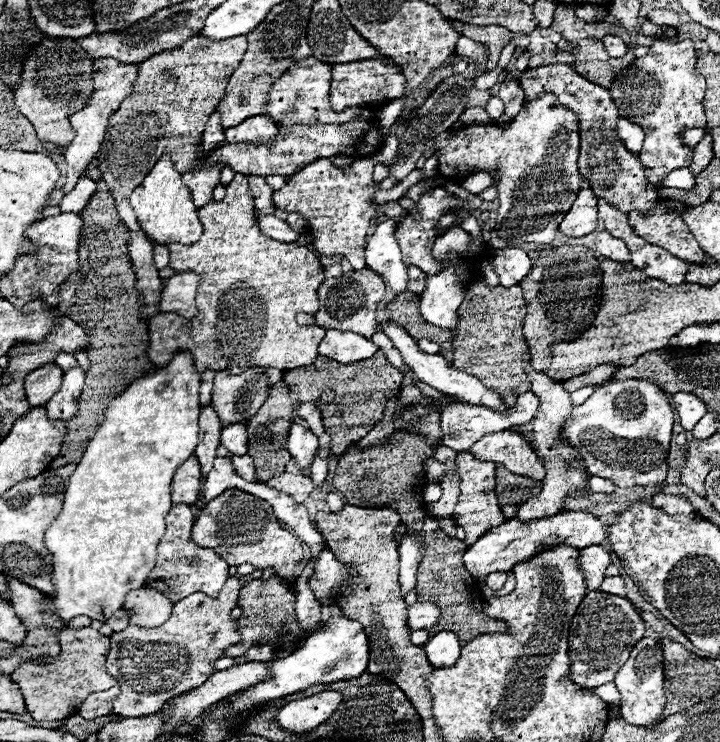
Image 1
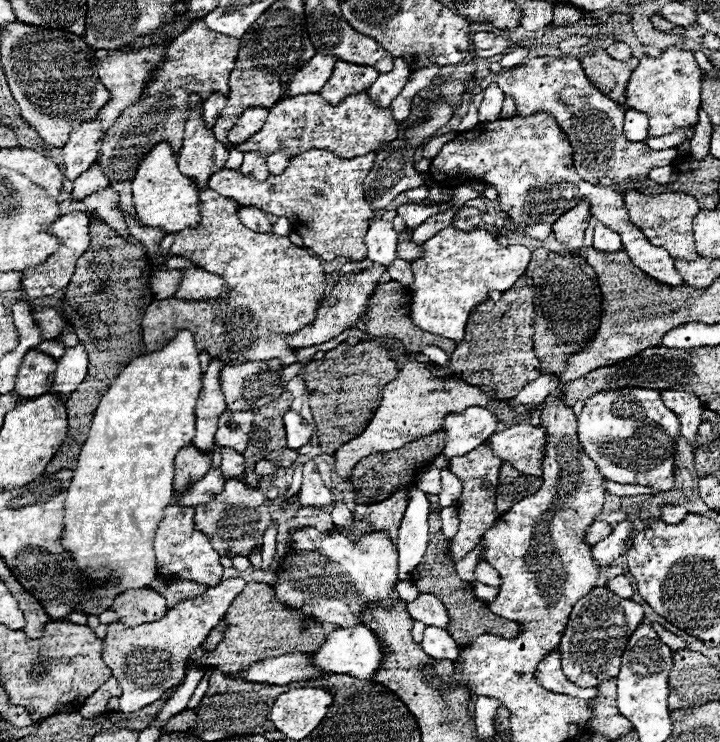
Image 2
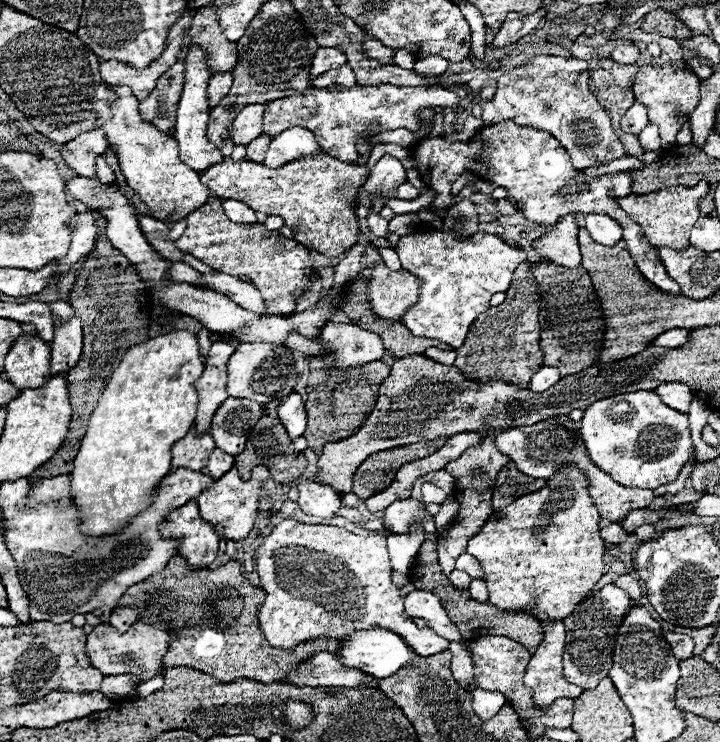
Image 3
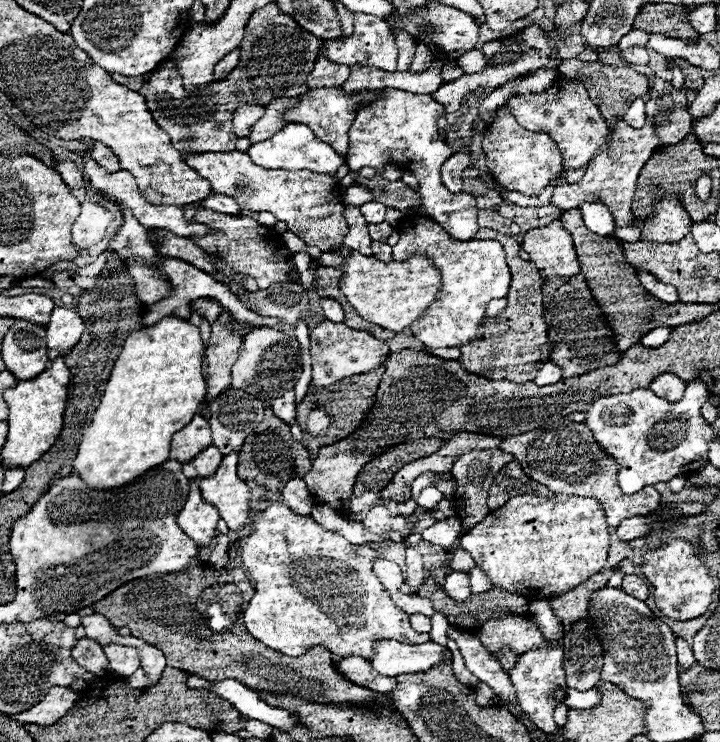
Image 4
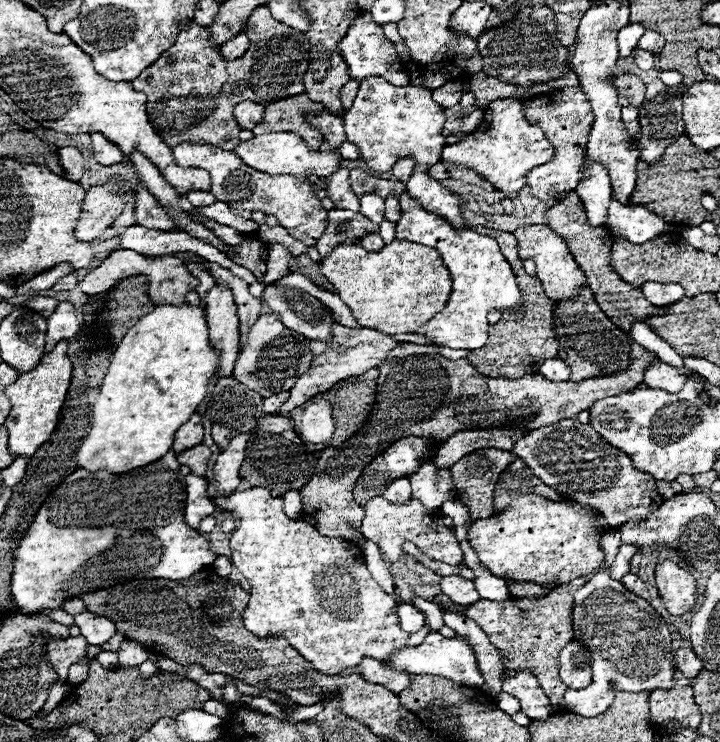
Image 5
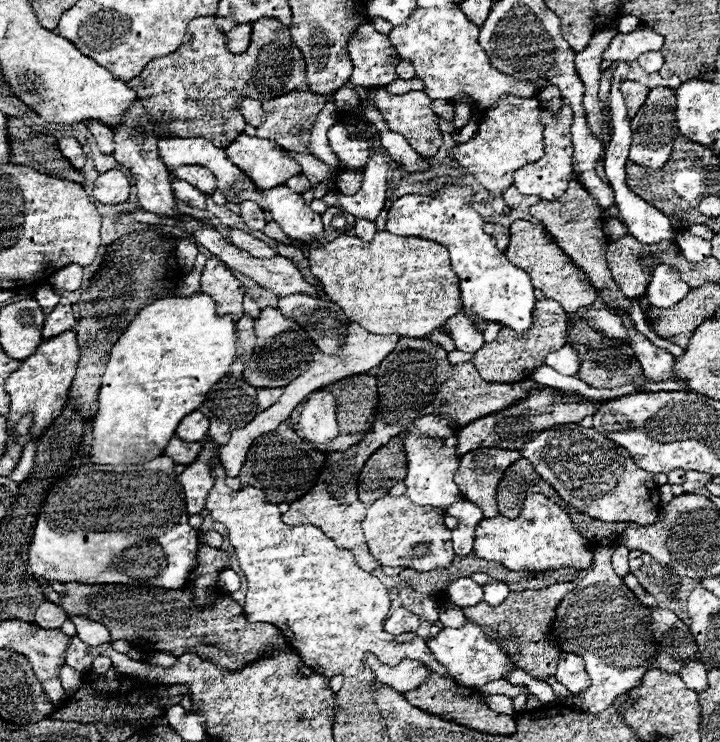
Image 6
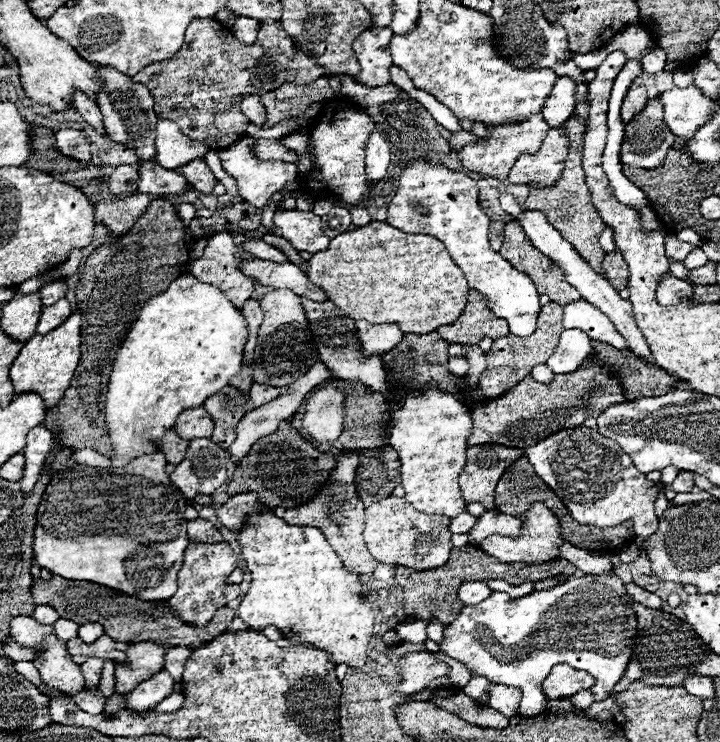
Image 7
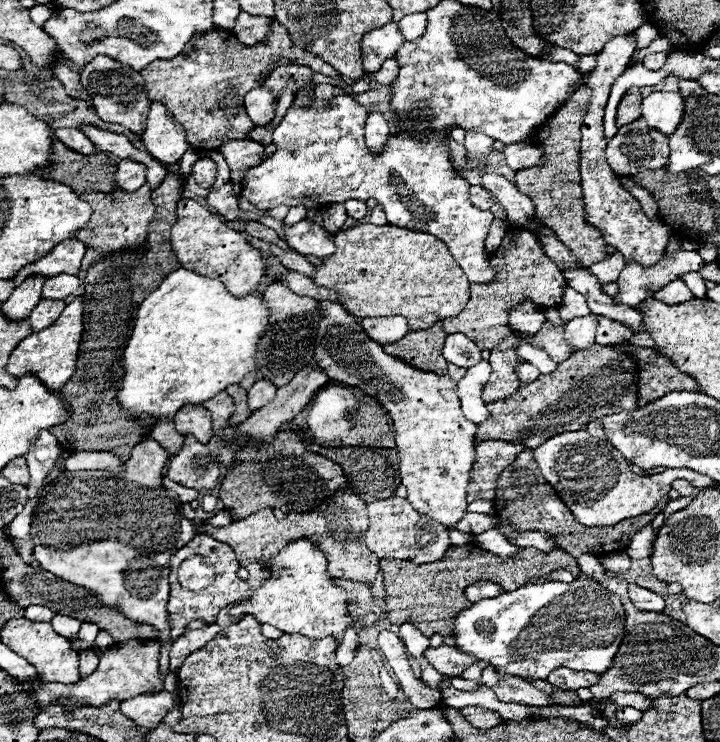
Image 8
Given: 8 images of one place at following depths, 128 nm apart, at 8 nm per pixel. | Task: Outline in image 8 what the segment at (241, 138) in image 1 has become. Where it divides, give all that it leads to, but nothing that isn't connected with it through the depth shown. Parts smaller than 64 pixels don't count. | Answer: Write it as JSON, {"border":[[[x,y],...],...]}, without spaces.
{"border":[[[264,86],[250,90],[244,98],[244,106],[250,120],[256,126],[266,126],[274,118],[274,100],[272,100],[272,94],[268,94]]]}

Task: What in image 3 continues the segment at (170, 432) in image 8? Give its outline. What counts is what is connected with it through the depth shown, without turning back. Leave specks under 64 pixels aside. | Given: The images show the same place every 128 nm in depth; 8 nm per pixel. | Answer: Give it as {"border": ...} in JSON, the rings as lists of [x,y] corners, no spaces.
{"border":[[[216,448],[212,454],[210,454],[210,460],[208,460],[208,470],[210,470],[210,476],[214,480],[222,478],[230,468],[234,468],[234,456],[222,452],[220,448]]]}

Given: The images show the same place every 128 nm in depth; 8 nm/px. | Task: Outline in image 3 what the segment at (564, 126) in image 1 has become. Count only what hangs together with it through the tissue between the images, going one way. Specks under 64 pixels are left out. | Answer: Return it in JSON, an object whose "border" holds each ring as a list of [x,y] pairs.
{"border":[[[510,120],[498,122],[492,126],[482,126],[476,130],[476,134],[468,142],[448,142],[444,138],[432,138],[422,140],[416,146],[412,146],[412,158],[420,164],[420,176],[424,184],[438,192],[436,200],[432,202],[434,210],[440,210],[452,201],[450,190],[454,180],[458,180],[464,172],[478,174],[478,178],[492,182],[496,186],[502,186],[508,190],[508,202],[524,214],[526,220],[538,224],[538,226],[552,226],[558,218],[572,214],[572,212],[584,212],[584,214],[606,214],[614,218],[618,224],[622,224],[624,240],[628,244],[628,252],[634,258],[638,270],[650,278],[660,290],[666,290],[668,294],[680,294],[680,286],[670,280],[660,256],[658,248],[652,246],[644,230],[628,218],[628,214],[620,208],[618,200],[630,192],[632,176],[618,172],[618,174],[606,174],[600,178],[584,178],[574,190],[580,190],[580,198],[552,198],[556,194],[568,194],[572,190],[566,190],[566,182],[574,182],[578,178],[578,170],[570,166],[570,156],[562,148],[562,144],[548,132],[534,130],[532,126],[518,126]]]}

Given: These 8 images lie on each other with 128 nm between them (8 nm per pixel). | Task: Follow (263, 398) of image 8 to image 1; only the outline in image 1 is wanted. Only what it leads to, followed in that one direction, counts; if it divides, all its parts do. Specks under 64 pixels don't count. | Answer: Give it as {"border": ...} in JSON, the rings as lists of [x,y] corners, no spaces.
{"border":[[[292,424],[290,436],[288,436],[288,452],[292,454],[294,462],[298,464],[302,476],[310,476],[312,462],[318,454],[318,438],[310,430],[306,430],[298,424]]]}

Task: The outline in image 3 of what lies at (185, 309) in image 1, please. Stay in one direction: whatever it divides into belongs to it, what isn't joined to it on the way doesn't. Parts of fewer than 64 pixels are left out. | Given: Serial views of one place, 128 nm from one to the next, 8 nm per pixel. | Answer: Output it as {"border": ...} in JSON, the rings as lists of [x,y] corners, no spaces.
{"border":[[[222,272],[202,274],[202,278],[194,286],[202,288],[202,290],[212,290],[212,292],[224,294],[232,302],[236,302],[238,306],[242,306],[242,308],[258,314],[258,316],[264,314],[264,302],[262,302],[260,292],[254,286],[250,286],[250,284],[246,284],[234,276],[228,276]]]}

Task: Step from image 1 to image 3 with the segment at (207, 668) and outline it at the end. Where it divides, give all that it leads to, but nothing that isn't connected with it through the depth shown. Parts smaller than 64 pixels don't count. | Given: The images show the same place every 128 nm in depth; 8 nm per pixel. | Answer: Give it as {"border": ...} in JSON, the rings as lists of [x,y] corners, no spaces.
{"border":[[[136,622],[128,632],[118,632],[110,624],[100,624],[94,628],[92,634],[88,634],[86,650],[90,656],[90,662],[94,668],[102,670],[102,674],[130,674],[134,678],[134,690],[128,694],[130,700],[138,700],[140,692],[138,686],[144,684],[146,680],[152,680],[156,674],[164,674],[164,654],[168,652],[172,634],[168,622],[154,622],[154,624],[144,624]]]}

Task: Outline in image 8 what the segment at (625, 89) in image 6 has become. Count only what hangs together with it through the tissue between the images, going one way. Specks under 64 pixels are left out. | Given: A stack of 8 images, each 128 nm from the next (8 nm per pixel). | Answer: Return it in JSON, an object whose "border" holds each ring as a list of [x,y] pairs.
{"border":[[[630,88],[622,96],[622,102],[618,106],[618,116],[616,116],[618,126],[624,126],[624,124],[630,124],[630,122],[638,120],[640,118],[640,104],[642,104],[640,90],[638,88]]]}

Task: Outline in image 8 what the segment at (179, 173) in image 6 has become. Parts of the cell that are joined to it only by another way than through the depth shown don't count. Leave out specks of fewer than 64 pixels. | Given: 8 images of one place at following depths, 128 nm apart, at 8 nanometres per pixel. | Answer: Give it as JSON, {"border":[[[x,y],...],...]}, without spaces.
{"border":[[[200,158],[198,162],[194,162],[194,166],[192,166],[192,178],[196,180],[198,186],[212,188],[212,184],[216,180],[216,164],[214,164],[214,160]]]}

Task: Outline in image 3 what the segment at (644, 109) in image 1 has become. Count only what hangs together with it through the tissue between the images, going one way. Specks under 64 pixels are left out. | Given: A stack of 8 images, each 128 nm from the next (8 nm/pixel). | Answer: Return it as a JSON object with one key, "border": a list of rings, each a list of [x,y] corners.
{"border":[[[642,64],[638,76],[634,78],[634,96],[636,102],[644,104],[648,110],[648,118],[660,130],[661,148],[668,149],[676,143],[675,137],[682,124],[690,118],[694,106],[700,100],[700,78],[688,66],[652,66]]]}

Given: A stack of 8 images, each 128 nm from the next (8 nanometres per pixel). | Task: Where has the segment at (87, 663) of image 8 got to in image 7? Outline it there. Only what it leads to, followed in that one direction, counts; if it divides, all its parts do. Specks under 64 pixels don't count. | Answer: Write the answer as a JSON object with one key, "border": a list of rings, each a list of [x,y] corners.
{"border":[[[90,658],[88,662],[84,662],[84,664],[80,666],[80,668],[82,668],[82,674],[84,674],[84,678],[86,678],[86,686],[88,686],[88,688],[96,688],[96,686],[98,686],[102,666],[104,666],[104,660],[100,660],[100,658]]]}

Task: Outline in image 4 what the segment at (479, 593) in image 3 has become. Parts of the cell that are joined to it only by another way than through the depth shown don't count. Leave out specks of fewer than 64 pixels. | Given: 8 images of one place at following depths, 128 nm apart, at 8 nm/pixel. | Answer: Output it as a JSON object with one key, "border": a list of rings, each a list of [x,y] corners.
{"border":[[[472,570],[470,572],[470,586],[472,586],[472,592],[484,592],[484,590],[490,590],[490,580],[486,578],[486,574],[482,574],[480,570]]]}

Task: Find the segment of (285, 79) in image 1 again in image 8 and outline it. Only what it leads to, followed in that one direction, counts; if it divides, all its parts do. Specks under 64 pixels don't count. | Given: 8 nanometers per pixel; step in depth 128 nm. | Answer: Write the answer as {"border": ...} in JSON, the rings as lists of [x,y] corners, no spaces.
{"border":[[[390,22],[382,28],[376,28],[362,38],[362,62],[364,72],[370,76],[382,68],[382,64],[392,58],[398,46],[404,42],[398,24]]]}

